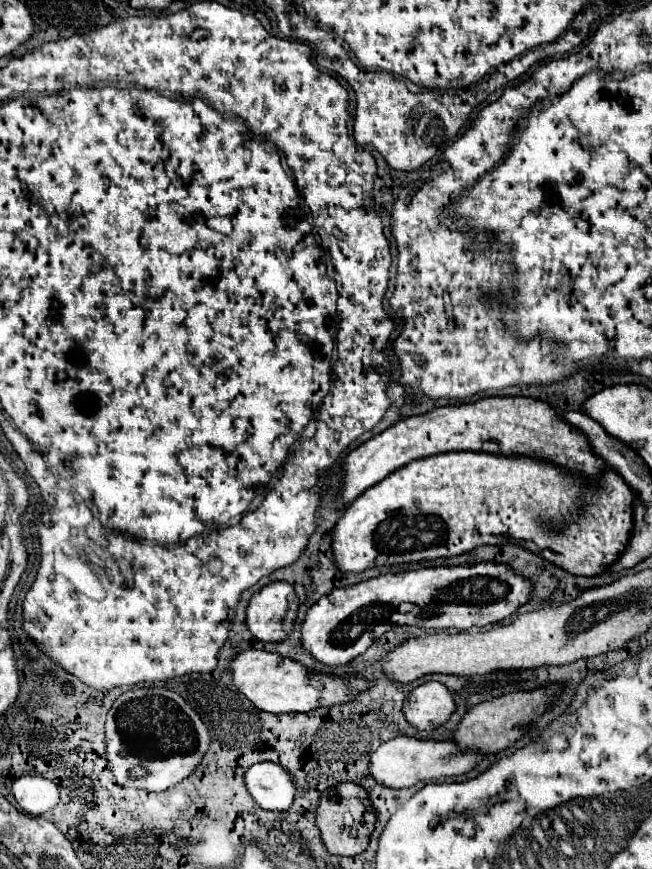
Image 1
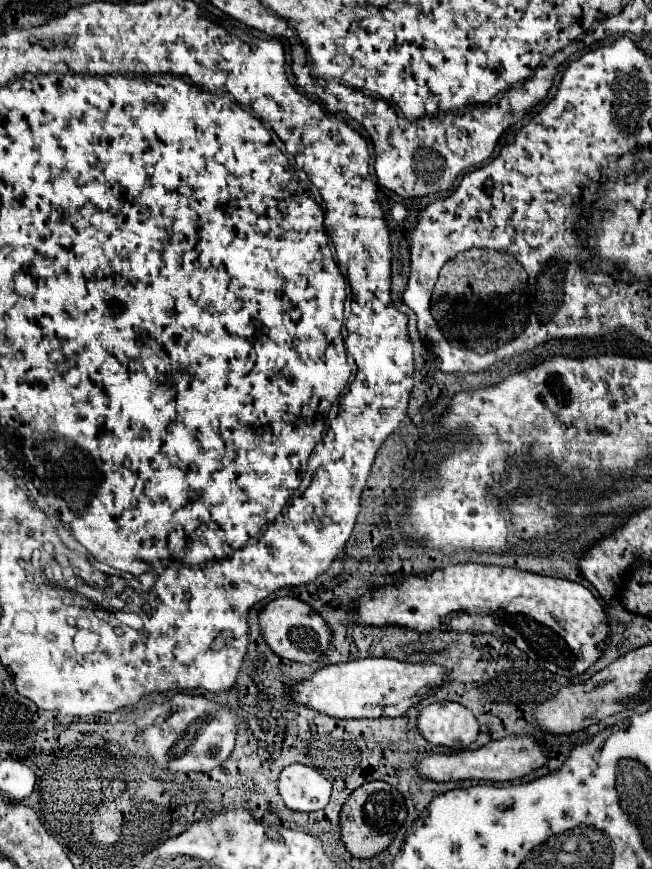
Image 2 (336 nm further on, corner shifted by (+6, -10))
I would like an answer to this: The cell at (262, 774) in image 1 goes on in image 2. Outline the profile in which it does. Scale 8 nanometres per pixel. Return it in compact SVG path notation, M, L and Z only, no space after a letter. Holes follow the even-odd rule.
M291 764L279 776L279 794L287 808L313 812L327 806L331 798L331 782L311 766Z

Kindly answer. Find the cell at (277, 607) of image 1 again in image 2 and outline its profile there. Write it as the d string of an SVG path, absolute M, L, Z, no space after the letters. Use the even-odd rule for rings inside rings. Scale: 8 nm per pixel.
M299 598L271 600L259 614L259 622L261 622L261 632L265 636L265 642L281 658L301 662L301 664L311 664L311 662L321 660L329 650L331 630L327 626L327 622L307 602L303 602Z

